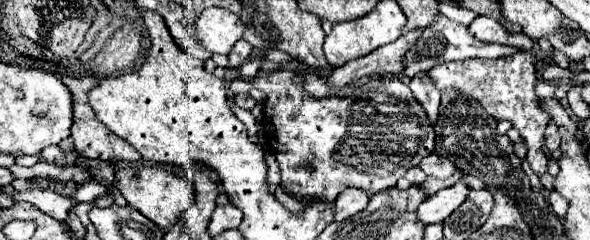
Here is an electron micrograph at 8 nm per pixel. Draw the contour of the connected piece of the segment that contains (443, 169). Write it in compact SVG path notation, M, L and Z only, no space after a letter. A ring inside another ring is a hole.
M431 153L427 157L423 157L423 161L419 163L419 167L425 171L427 177L435 177L435 179L449 179L451 175L455 175L459 169L455 167L455 163L451 163L451 159Z

